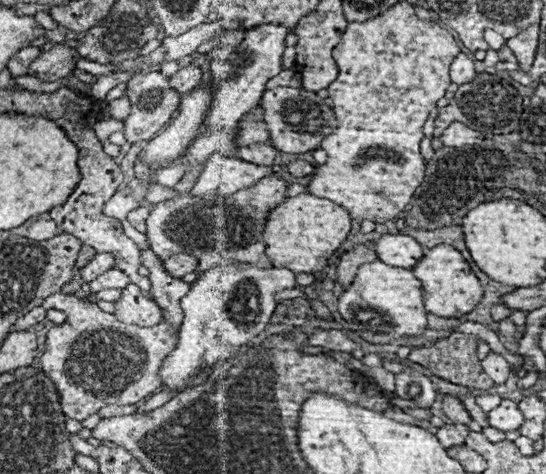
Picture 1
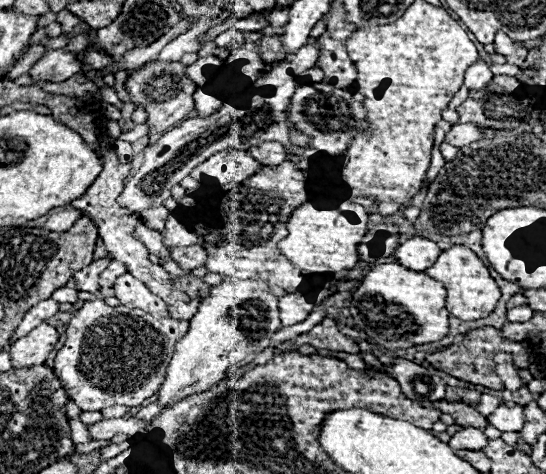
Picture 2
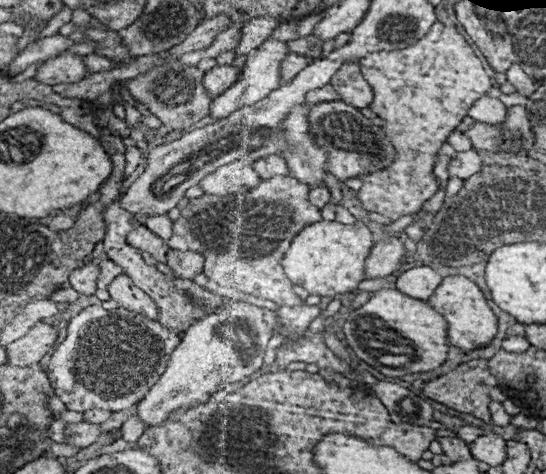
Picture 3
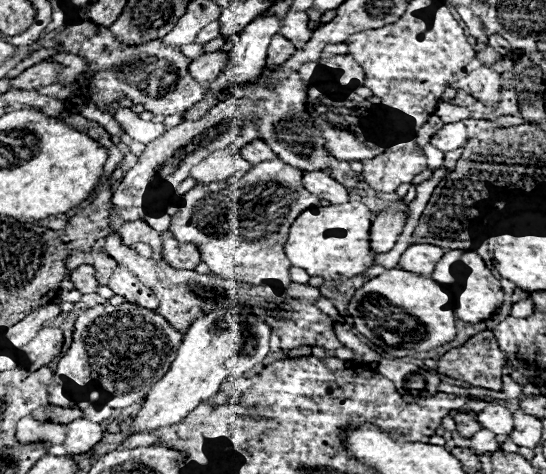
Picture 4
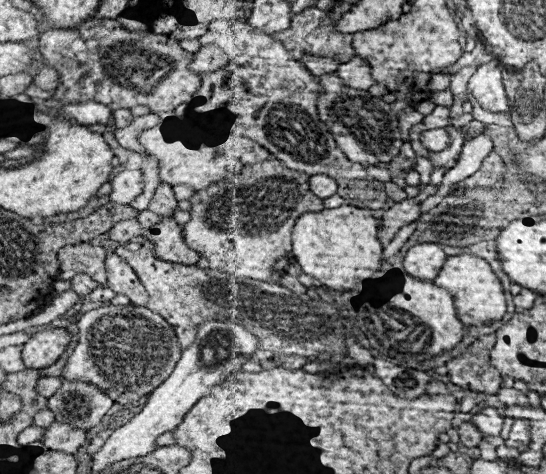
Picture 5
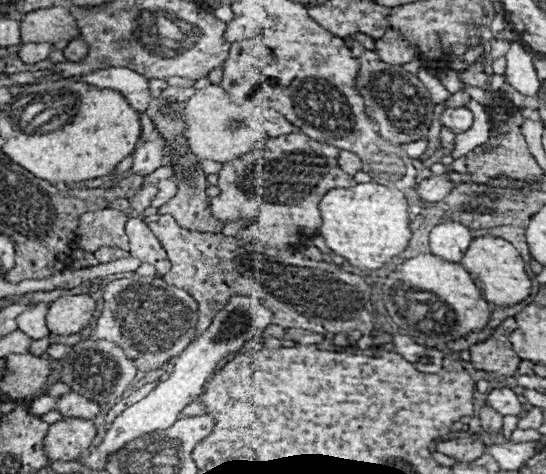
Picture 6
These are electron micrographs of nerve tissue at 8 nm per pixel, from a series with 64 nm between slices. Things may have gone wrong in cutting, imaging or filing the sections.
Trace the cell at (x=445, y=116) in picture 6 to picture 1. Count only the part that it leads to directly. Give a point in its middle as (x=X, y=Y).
(x=458, y=135)

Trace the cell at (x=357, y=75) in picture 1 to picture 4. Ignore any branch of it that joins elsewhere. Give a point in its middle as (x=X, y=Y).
(x=408, y=65)

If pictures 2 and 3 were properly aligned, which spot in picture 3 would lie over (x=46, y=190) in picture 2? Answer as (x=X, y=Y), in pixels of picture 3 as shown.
(x=51, y=189)

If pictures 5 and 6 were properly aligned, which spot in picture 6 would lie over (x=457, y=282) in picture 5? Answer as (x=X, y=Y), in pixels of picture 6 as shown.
(x=480, y=261)

